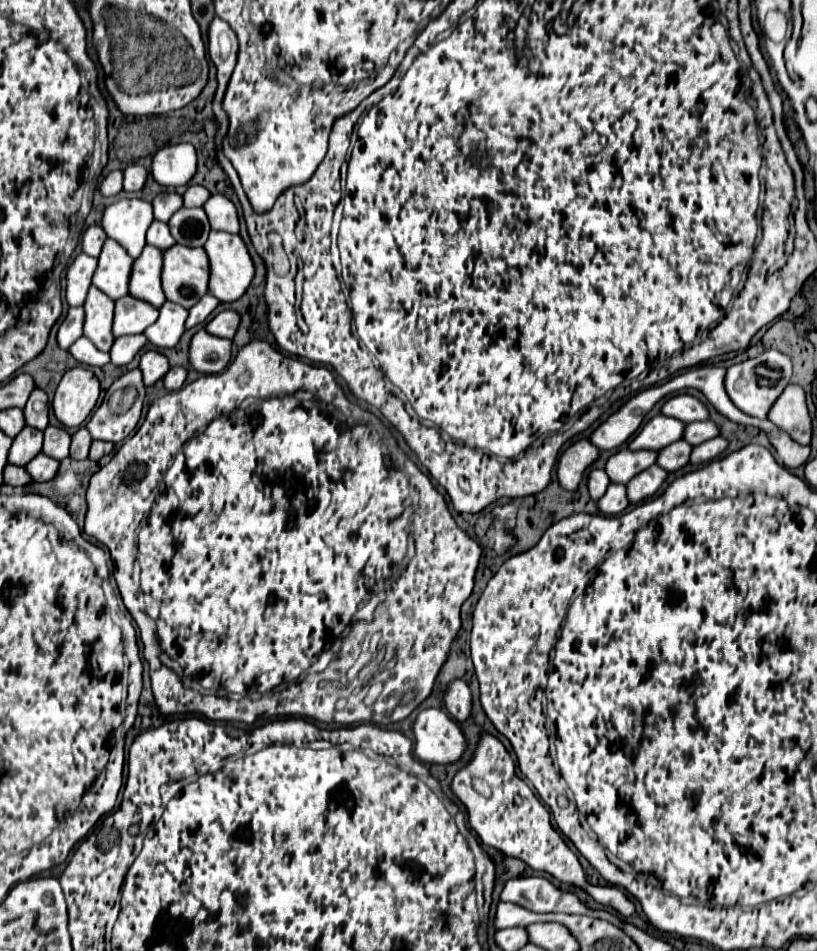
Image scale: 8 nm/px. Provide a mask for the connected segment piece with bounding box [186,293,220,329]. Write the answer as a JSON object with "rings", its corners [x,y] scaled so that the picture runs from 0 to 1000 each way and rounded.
{"rings":[[[257,308],[255,310],[250,310],[237,323],[233,323],[230,325],[230,333],[228,333],[228,346],[233,346],[233,344],[237,344],[237,342],[242,342],[242,340],[250,340],[255,333],[257,333],[257,329],[267,323],[267,314],[264,312],[259,312]]]}

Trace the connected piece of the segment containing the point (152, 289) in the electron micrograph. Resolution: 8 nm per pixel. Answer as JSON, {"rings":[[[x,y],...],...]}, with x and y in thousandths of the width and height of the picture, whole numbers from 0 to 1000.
{"rings":[[[179,258],[174,262],[174,268],[164,272],[157,308],[164,310],[166,314],[184,319],[186,323],[198,323],[203,312],[196,302],[196,283],[198,283],[198,264],[193,260]]]}

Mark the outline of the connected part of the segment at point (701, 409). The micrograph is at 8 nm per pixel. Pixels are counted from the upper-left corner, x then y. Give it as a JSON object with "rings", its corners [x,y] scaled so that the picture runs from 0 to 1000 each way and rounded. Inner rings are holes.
{"rings":[[[825,415],[820,417],[810,430],[808,430],[810,436],[815,438],[825,438],[825,441],[832,441],[835,445],[847,445],[847,443],[864,443],[867,441],[867,432],[864,428],[845,417],[845,415]]]}

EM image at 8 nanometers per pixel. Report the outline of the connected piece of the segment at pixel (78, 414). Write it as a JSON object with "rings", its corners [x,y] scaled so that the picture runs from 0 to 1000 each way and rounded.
{"rings":[[[95,384],[76,396],[64,420],[64,432],[78,449],[98,449],[115,430],[120,415],[120,396],[110,388]]]}

